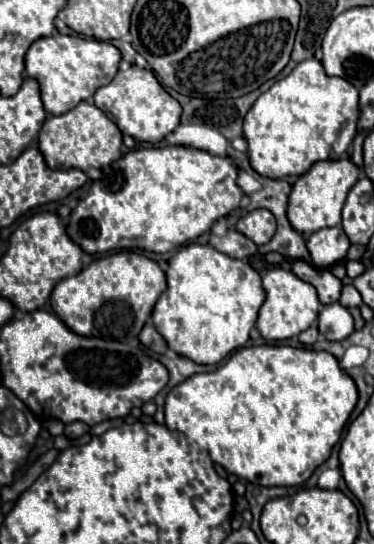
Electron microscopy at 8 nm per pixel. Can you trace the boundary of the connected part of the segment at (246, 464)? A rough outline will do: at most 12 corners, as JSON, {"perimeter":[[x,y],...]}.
{"perimeter":[[241,347],[165,425],[265,487],[307,481],[357,405],[327,351]]}

